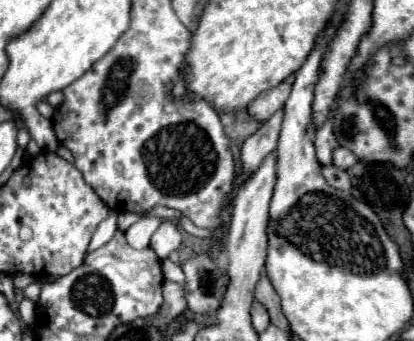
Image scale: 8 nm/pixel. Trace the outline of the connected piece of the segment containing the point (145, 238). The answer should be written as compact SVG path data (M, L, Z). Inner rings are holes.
M152 215L142 217L140 221L136 221L136 223L124 233L124 235L126 235L126 241L128 241L130 247L134 247L134 249L144 249L144 247L148 247L150 237L152 237L152 233L158 229L160 223L162 223L160 217L152 217Z

